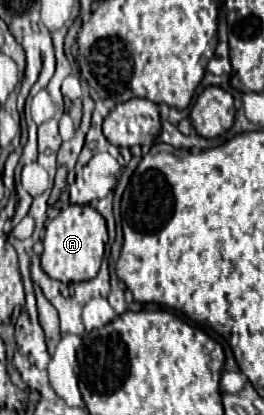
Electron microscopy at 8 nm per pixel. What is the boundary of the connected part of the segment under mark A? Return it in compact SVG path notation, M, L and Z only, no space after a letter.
M70 204L54 216L46 226L44 236L44 252L42 252L42 270L60 282L82 282L92 280L98 270L104 256L104 246L108 240L106 220L104 216L94 210L92 206L78 206Z

